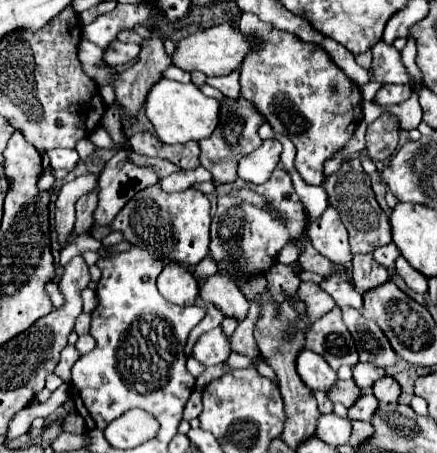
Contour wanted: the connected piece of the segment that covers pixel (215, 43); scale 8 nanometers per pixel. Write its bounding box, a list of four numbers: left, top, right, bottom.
[171,22,259,76]

